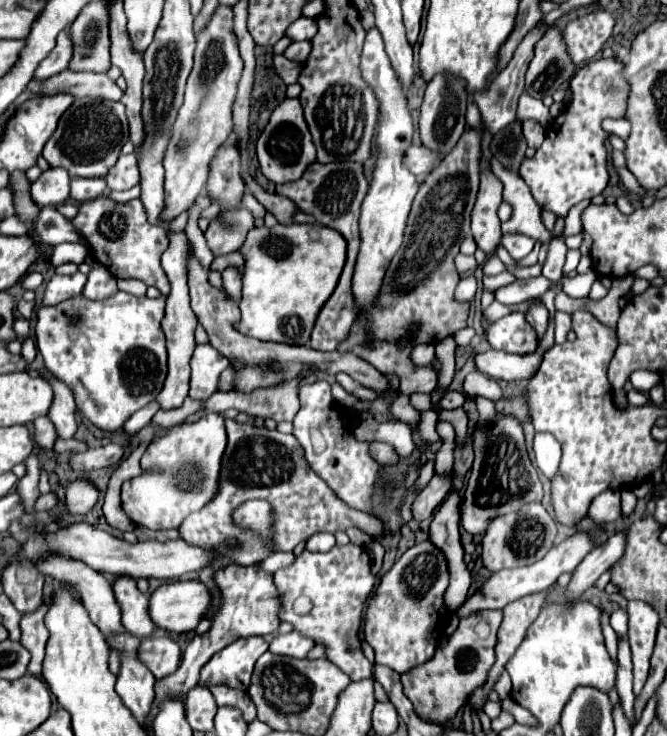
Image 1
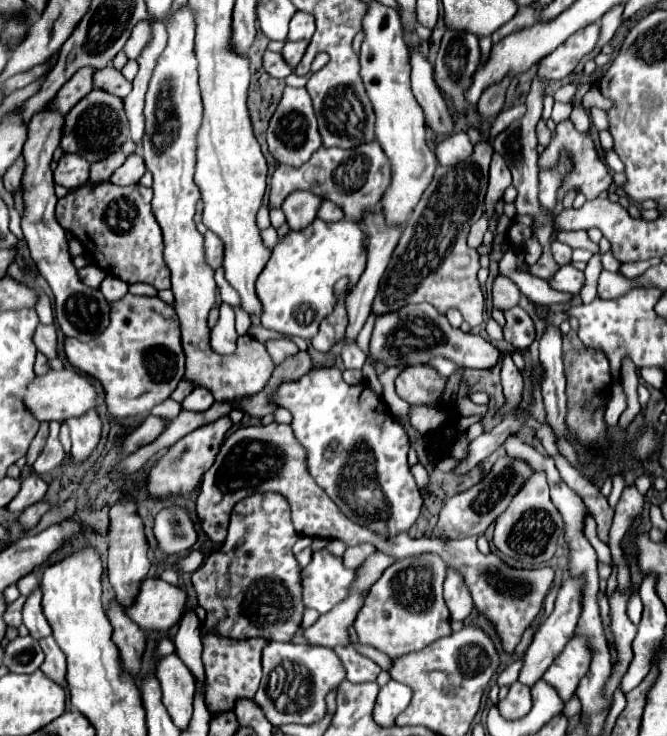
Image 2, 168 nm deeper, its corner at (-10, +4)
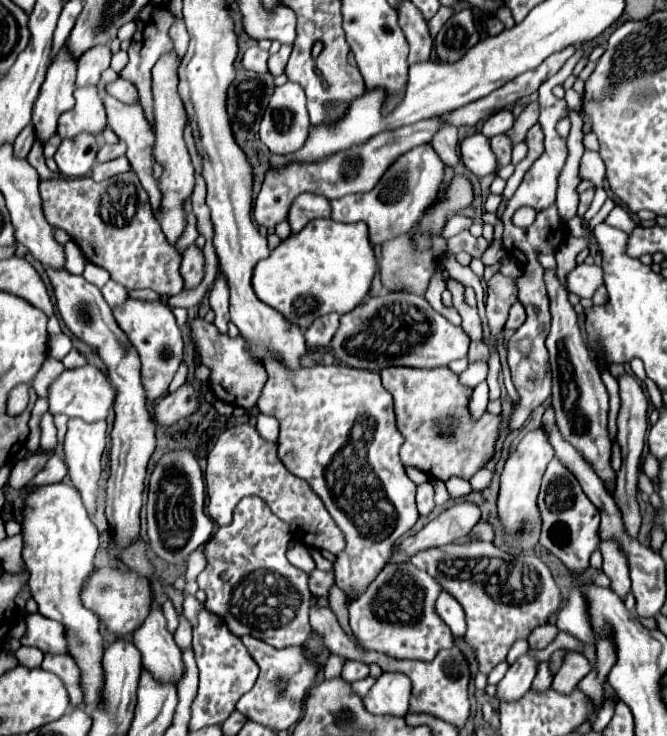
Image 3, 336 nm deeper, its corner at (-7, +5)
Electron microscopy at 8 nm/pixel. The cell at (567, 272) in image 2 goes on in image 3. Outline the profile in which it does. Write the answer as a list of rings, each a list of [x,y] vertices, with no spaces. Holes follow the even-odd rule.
[[[578,264],[568,274],[568,290],[580,298],[592,298],[604,284],[604,270],[598,264]]]

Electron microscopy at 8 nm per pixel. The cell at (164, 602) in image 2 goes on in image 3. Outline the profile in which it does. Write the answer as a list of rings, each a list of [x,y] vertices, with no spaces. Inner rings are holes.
[[[94,568],[92,578],[88,578],[88,584],[84,584],[84,592],[80,596],[84,600],[84,606],[96,612],[106,630],[118,638],[126,638],[136,628],[140,628],[150,610],[150,586],[136,572],[126,568]]]

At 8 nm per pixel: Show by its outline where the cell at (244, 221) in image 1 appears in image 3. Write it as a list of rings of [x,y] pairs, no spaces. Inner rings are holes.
[[[192,244],[182,254],[182,264],[180,264],[180,276],[184,280],[184,290],[196,288],[202,280],[202,274],[204,274],[204,254]]]

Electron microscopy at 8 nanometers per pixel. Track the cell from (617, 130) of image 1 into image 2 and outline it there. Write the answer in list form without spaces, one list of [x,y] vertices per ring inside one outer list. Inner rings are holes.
[[[591,87],[589,91],[587,91],[587,95],[583,97],[583,105],[585,105],[585,109],[589,109],[589,107],[599,107],[599,109],[611,109],[611,101],[607,101],[601,93],[599,93],[599,89],[595,89],[595,87]]]

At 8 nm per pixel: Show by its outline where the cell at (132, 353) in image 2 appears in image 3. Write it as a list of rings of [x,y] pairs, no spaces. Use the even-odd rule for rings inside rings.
[[[128,298],[122,306],[116,306],[112,312],[114,312],[118,326],[126,332],[128,340],[134,344],[134,348],[140,354],[142,384],[146,388],[148,402],[162,398],[168,392],[168,384],[172,382],[172,378],[182,362],[182,348],[184,348],[182,332],[176,324],[172,310],[168,312],[168,306],[164,306],[160,300],[146,302],[146,300]]]

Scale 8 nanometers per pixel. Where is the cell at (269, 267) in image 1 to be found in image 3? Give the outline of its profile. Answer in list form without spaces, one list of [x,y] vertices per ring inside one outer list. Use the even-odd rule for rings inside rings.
[[[330,218],[312,220],[304,230],[280,242],[268,258],[258,262],[252,278],[256,296],[306,330],[316,318],[330,312],[346,314],[370,292],[376,276],[376,256],[364,222],[340,224]]]

